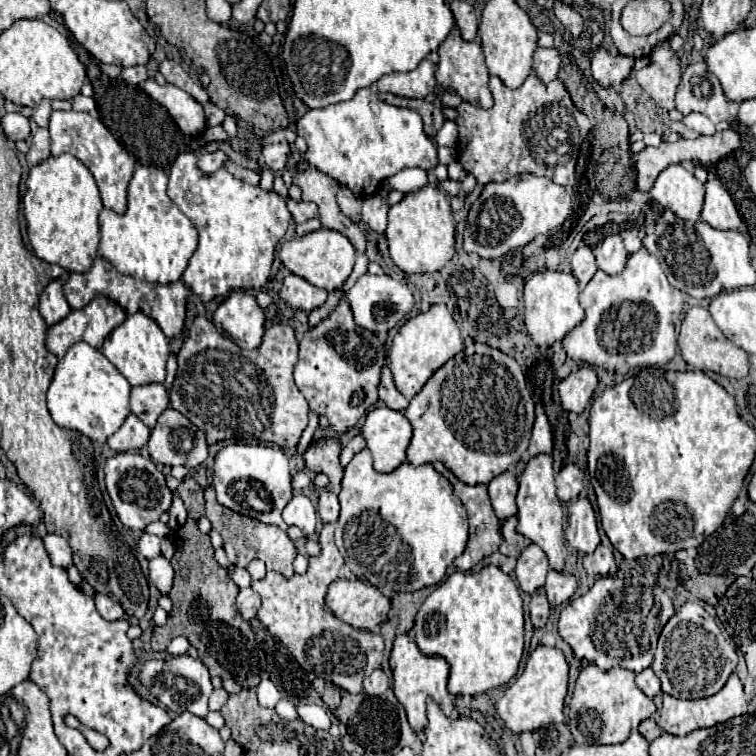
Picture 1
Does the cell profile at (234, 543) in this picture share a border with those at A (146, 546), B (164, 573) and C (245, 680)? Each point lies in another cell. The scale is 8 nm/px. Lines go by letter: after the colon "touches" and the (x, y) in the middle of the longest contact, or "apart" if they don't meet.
A: apart
B: apart
C: touches (204, 499)

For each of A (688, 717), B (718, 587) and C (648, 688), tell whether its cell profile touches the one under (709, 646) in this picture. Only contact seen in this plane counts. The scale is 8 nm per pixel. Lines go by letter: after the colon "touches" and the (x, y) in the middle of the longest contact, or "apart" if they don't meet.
A: touches (702, 697)
B: touches (698, 600)
C: touches (657, 677)

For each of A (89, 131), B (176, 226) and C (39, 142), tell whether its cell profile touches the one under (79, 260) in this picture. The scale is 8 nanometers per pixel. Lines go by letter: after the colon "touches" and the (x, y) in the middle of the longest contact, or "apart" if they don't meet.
A: touches (86, 168)
B: touches (99, 231)
C: touches (38, 162)

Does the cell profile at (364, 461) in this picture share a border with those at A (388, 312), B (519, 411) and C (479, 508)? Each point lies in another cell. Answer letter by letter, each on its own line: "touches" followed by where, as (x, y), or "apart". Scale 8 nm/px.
A: apart
B: touches (415, 464)
C: touches (462, 506)

